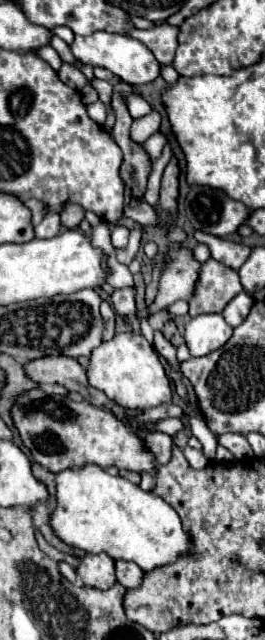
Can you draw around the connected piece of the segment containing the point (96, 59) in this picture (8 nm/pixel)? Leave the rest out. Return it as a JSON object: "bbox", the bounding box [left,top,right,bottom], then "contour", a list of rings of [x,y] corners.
{"bbox":[69,31,161,85],"contour":[[[97,31],[89,37],[77,35],[69,47],[71,47],[71,53],[75,55],[75,59],[81,61],[83,65],[109,69],[111,73],[115,73],[119,79],[123,79],[127,83],[143,85],[143,83],[151,83],[159,77],[159,69],[161,69],[159,61],[151,53],[151,49],[147,49],[141,41],[137,41],[133,37],[123,37],[123,35],[107,33],[107,31]]]}

